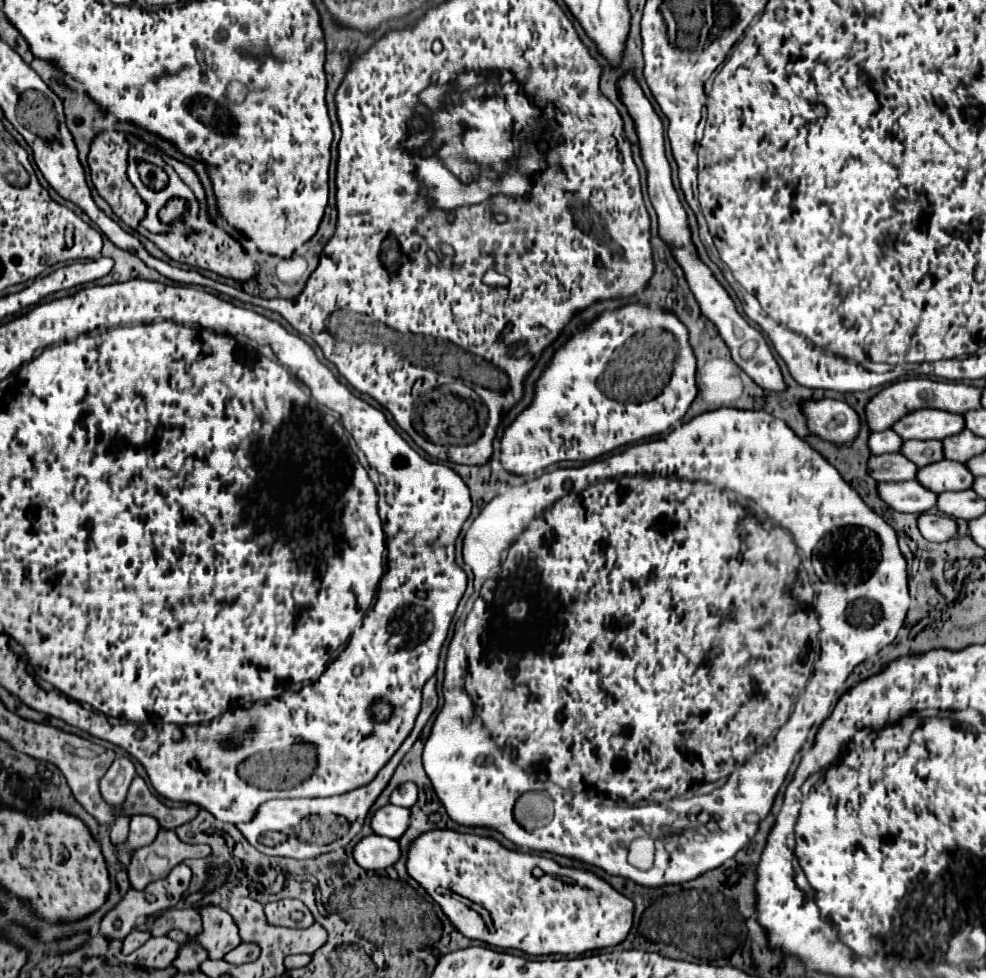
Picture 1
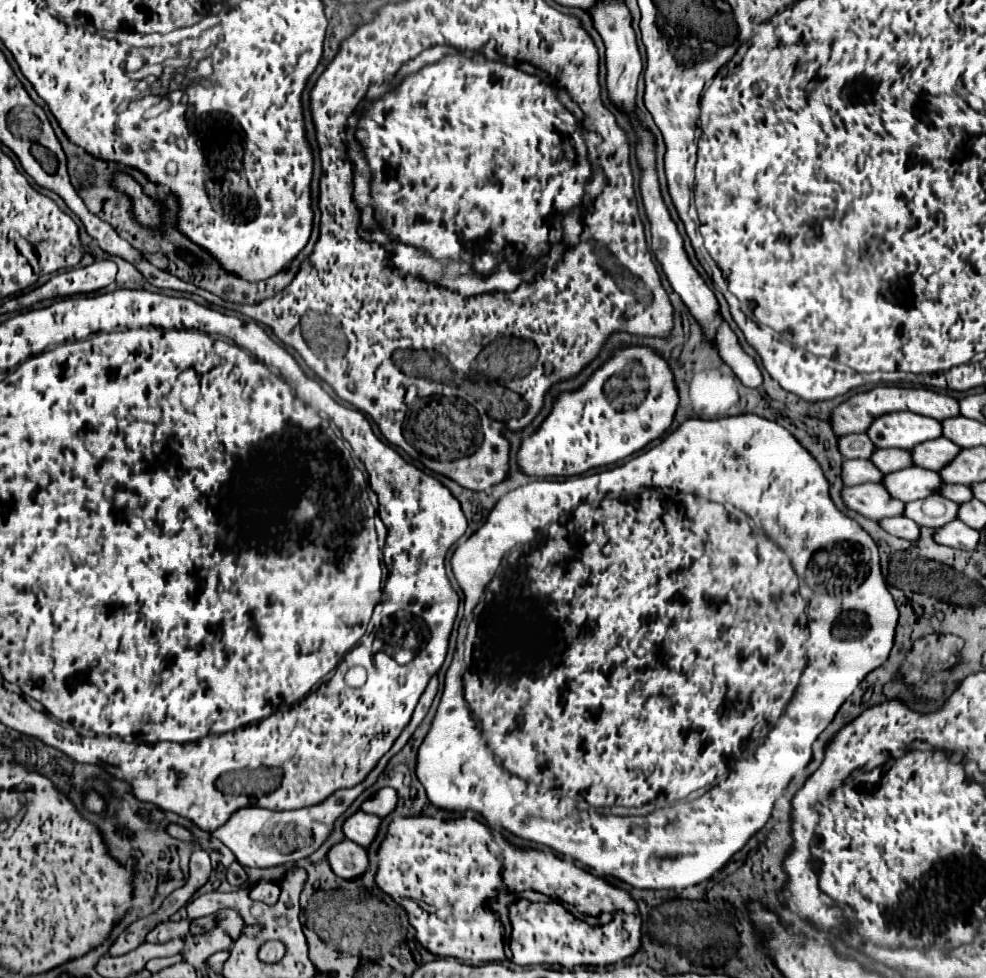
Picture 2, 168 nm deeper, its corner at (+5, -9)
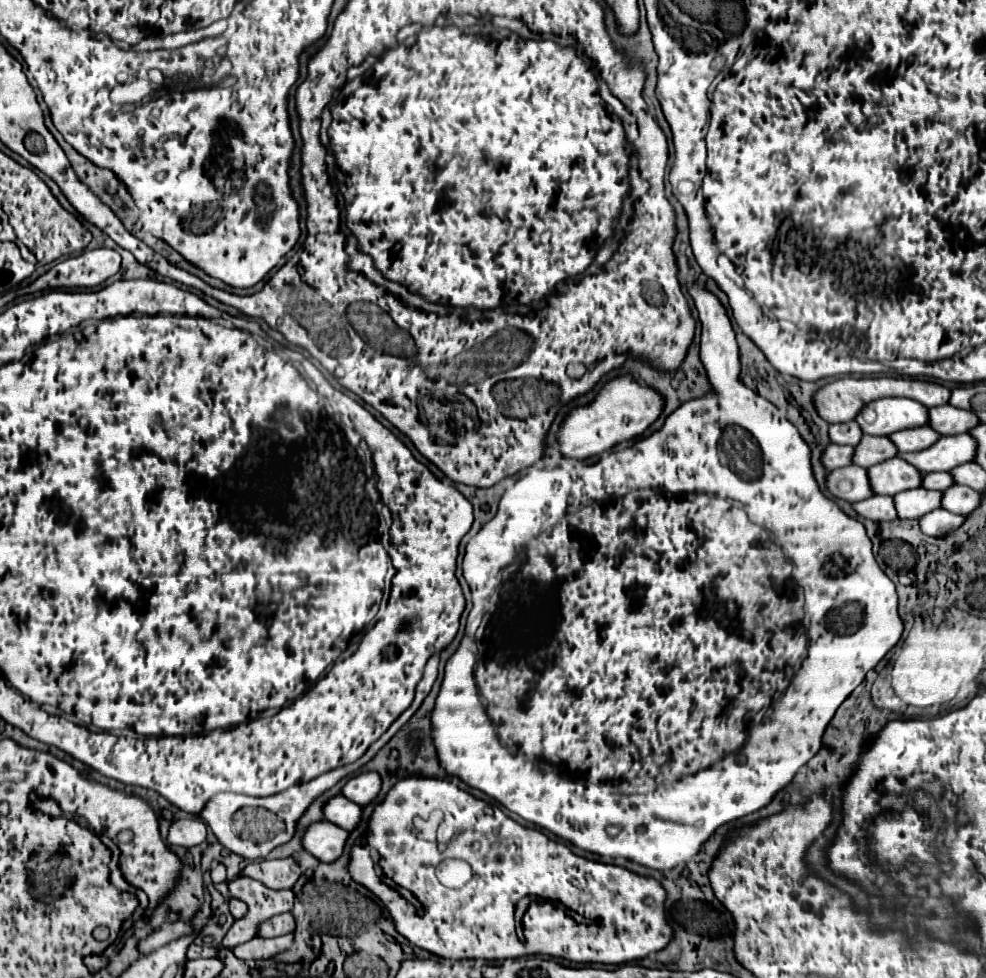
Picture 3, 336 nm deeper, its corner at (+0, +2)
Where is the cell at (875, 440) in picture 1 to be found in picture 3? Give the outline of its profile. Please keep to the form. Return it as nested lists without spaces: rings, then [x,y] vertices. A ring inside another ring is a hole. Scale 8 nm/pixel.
[[[848,421],[848,423],[838,423],[838,425],[830,425],[828,429],[828,437],[832,443],[838,445],[858,445],[862,431],[858,429],[856,421]]]

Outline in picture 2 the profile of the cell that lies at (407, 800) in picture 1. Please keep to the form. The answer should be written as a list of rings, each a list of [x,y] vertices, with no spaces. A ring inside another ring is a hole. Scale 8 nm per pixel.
[[[393,788],[379,790],[371,800],[363,802],[363,806],[361,806],[361,810],[375,814],[375,816],[381,816],[381,818],[389,816],[395,808],[397,808],[397,792]]]

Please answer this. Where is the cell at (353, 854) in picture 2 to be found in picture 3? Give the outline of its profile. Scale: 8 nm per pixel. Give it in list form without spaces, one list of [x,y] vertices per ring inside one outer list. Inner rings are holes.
[[[316,821],[306,829],[302,837],[302,847],[316,859],[330,863],[342,855],[346,839],[348,831],[340,829],[338,825],[332,825],[330,821]]]

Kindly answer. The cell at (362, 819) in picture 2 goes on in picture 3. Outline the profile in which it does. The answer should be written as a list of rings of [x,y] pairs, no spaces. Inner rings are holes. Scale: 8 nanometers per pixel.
[[[342,795],[330,797],[322,811],[324,811],[326,821],[330,821],[330,823],[346,829],[346,831],[352,831],[358,825],[360,815],[362,815],[362,807],[352,803],[350,799],[346,799]]]

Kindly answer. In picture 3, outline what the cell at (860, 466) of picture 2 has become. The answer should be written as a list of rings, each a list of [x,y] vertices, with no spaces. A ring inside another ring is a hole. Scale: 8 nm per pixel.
[[[830,443],[830,445],[822,451],[820,461],[822,461],[822,465],[824,465],[828,471],[838,469],[838,467],[846,467],[846,465],[850,465],[850,453],[852,453],[852,451],[854,451],[854,447],[850,447],[850,445],[834,445],[834,443]]]

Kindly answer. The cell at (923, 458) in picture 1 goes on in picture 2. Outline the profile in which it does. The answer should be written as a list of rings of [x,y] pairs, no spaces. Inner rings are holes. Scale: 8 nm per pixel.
[[[877,448],[875,456],[871,456],[871,460],[885,474],[915,466],[913,458],[911,458],[911,452],[909,450],[901,450],[901,448]]]

